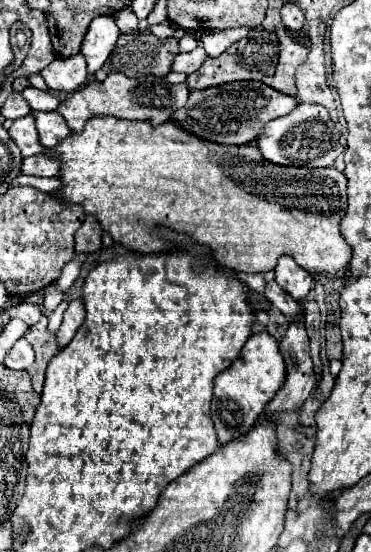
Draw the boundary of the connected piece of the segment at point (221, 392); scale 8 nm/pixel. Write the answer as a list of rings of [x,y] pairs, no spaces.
[[[252,334],[238,358],[214,380],[214,398],[212,398],[212,420],[216,426],[218,442],[226,444],[242,434],[246,434],[258,416],[264,412],[266,404],[274,398],[278,388],[284,384],[284,360],[278,352],[278,342],[268,334]]]

